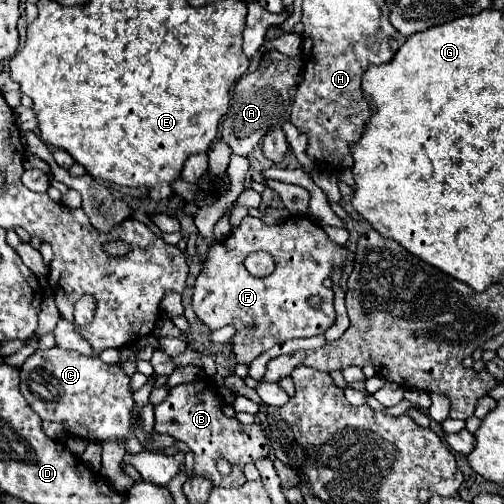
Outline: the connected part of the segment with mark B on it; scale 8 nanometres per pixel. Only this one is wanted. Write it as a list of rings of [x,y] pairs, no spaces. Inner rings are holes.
[[[201,377],[197,381],[181,383],[181,385],[173,387],[169,391],[169,395],[163,399],[163,403],[159,403],[155,407],[155,431],[161,433],[161,435],[169,435],[175,441],[185,443],[191,449],[193,457],[195,457],[193,471],[189,475],[207,477],[213,483],[213,487],[239,487],[239,485],[243,485],[247,481],[245,473],[243,473],[243,467],[247,463],[255,463],[255,461],[259,461],[259,459],[263,459],[263,457],[269,455],[269,447],[267,447],[265,435],[263,435],[259,423],[241,425],[237,419],[225,417],[225,413],[223,413],[223,401],[217,397],[217,387],[213,383],[213,379],[209,379],[209,377]],[[219,459],[225,459],[231,465],[231,473],[229,475],[219,473],[219,469],[217,469],[217,461]]]

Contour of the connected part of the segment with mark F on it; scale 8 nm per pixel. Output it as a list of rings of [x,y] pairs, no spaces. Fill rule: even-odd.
[[[247,215],[235,231],[209,249],[207,263],[195,283],[193,309],[211,331],[225,325],[237,329],[229,347],[237,363],[247,365],[275,343],[323,335],[335,323],[333,291],[323,287],[323,279],[331,275],[333,265],[343,267],[345,255],[347,251],[333,243],[325,231],[307,217],[291,217],[285,223],[267,225],[259,217]],[[253,251],[273,255],[275,271],[271,275],[253,277],[245,271],[243,259]],[[313,295],[321,297],[321,307],[315,311],[313,305],[309,305],[309,297]]]

